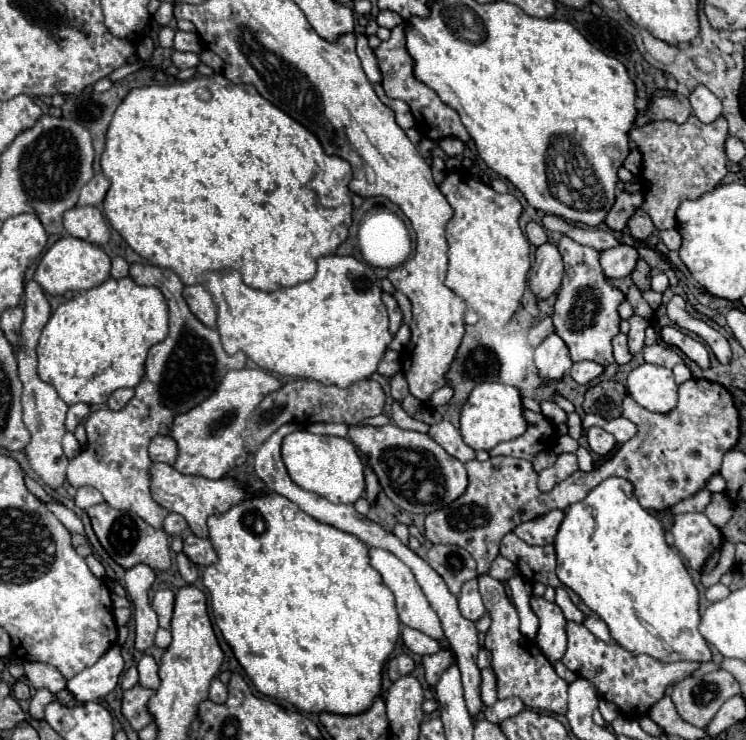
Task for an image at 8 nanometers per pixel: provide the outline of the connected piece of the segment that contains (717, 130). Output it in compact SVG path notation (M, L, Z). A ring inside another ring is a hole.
M690 117L686 123L654 121L644 127L634 127L630 139L642 153L642 181L644 183L644 203L642 209L652 217L658 231L678 227L674 217L680 201L695 200L704 193L710 193L726 177L726 153L724 143L728 137L728 125L724 117L714 123L702 123L698 117Z

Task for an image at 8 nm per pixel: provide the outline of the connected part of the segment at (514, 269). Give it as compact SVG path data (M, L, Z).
M449 172L440 183L440 191L454 209L454 217L446 227L448 275L444 285L460 295L484 323L502 327L520 307L530 270L530 243L518 225L522 205L510 193L500 195L467 174L468 181L458 175Z

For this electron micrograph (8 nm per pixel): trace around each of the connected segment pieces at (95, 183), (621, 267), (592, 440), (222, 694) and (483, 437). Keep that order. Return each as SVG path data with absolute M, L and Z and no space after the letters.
M96 173L80 191L78 205L96 205L102 203L106 193L110 189L110 181L104 177L104 173Z
M618 245L600 253L600 265L608 279L620 279L630 275L638 259L638 251L628 245Z
M590 427L586 431L586 439L588 439L590 451L594 451L596 455L608 455L616 445L616 439L602 427Z
M212 679L212 685L210 685L210 691L208 691L208 699L214 701L214 703L224 703L226 701L226 685L220 681L220 679Z
M502 383L476 385L460 413L460 433L464 437L464 443L470 445L474 451L478 449L490 451L502 441L520 437L526 431L526 427L528 423L524 419L522 393L518 387L512 387L512 385L502 385Z

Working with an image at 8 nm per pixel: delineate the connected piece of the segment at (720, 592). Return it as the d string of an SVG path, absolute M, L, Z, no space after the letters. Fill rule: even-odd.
M716 583L716 585L712 585L712 587L706 589L706 599L708 599L708 601L720 601L720 599L724 599L728 593L730 593L730 589L728 589L726 585Z

